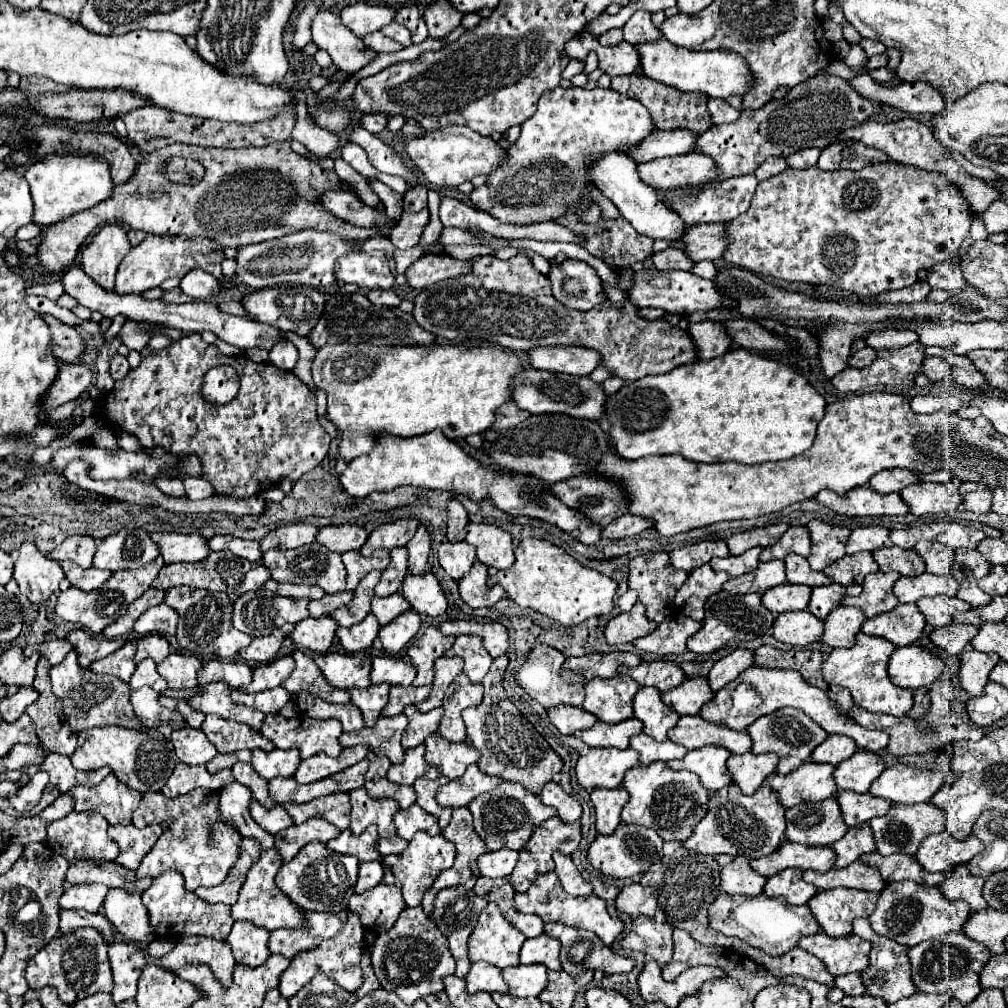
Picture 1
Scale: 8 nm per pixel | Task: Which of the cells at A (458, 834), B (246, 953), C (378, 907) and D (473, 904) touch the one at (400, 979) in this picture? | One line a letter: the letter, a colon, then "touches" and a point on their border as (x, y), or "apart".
A: touches (424, 911)
B: apart
C: touches (394, 923)
D: touches (446, 941)

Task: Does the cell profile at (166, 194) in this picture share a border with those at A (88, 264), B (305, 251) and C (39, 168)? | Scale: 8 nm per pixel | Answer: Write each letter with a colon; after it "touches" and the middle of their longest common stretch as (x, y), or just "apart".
A: touches (99, 228)
B: touches (303, 229)
C: touches (62, 218)

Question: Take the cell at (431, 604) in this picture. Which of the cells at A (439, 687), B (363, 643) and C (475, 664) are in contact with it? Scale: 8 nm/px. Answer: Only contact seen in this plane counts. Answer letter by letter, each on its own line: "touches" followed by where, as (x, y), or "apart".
A: apart
B: apart
C: apart

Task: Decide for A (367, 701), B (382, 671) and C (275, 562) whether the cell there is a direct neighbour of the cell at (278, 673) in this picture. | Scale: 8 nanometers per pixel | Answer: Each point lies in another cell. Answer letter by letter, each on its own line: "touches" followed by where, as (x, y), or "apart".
A: apart
B: apart
C: apart

